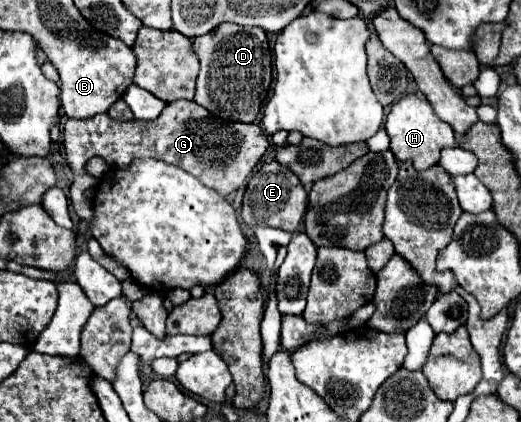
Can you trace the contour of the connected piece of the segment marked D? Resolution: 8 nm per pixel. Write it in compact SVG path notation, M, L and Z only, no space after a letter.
M221 24L209 34L193 40L193 50L201 62L197 76L195 102L213 116L229 122L253 122L271 86L271 50L261 28L243 28L237 24Z

